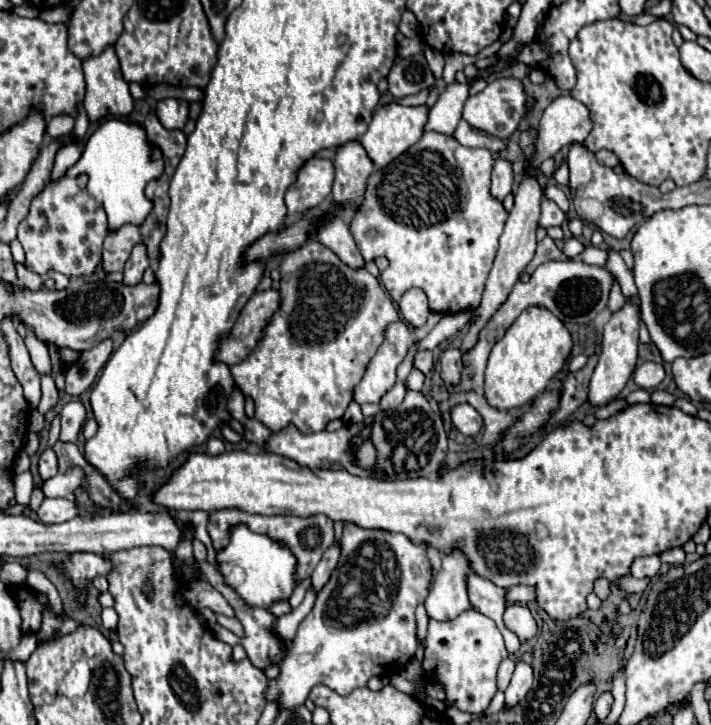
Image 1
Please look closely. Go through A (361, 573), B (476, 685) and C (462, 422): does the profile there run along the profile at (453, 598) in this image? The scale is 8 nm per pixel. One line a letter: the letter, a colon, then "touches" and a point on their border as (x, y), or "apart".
A: touches (428, 590)
B: touches (449, 619)
C: apart

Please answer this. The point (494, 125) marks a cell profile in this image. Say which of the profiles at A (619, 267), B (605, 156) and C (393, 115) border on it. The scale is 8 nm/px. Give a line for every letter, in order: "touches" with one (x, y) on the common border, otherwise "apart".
A: apart
B: apart
C: apart

